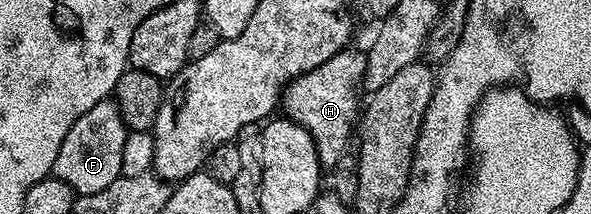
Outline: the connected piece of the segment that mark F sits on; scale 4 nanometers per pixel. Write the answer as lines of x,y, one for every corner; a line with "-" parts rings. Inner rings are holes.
104,100
93,104
93,108
89,108
89,112
85,112
85,116
78,118
73,128
69,128
69,136
61,140
51,174
65,180
65,184
69,184
76,195
92,194
101,192
101,188
109,188
109,184
121,176
121,151
125,148
128,133
116,102

